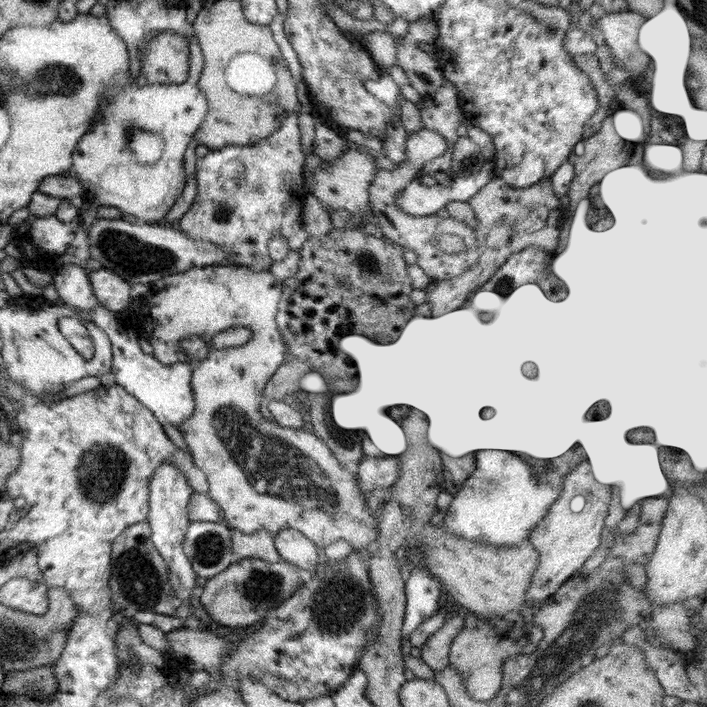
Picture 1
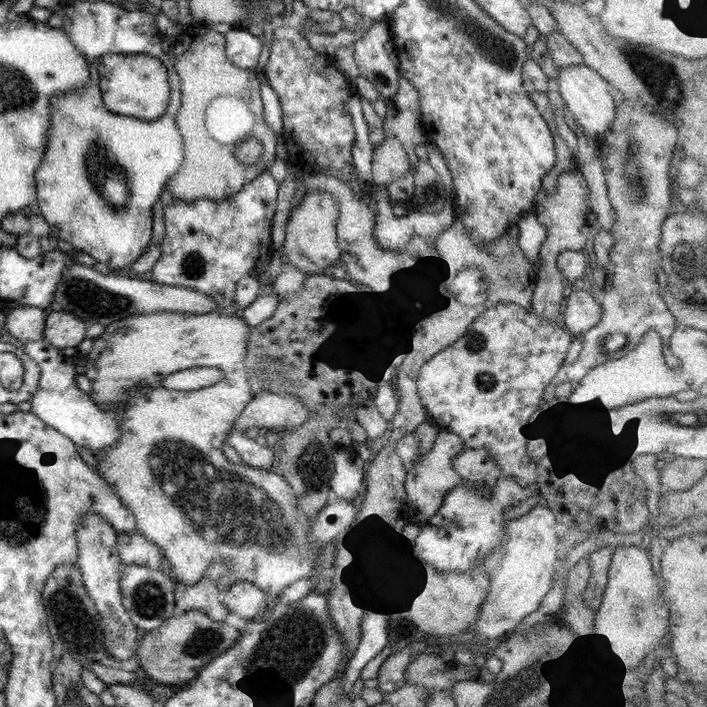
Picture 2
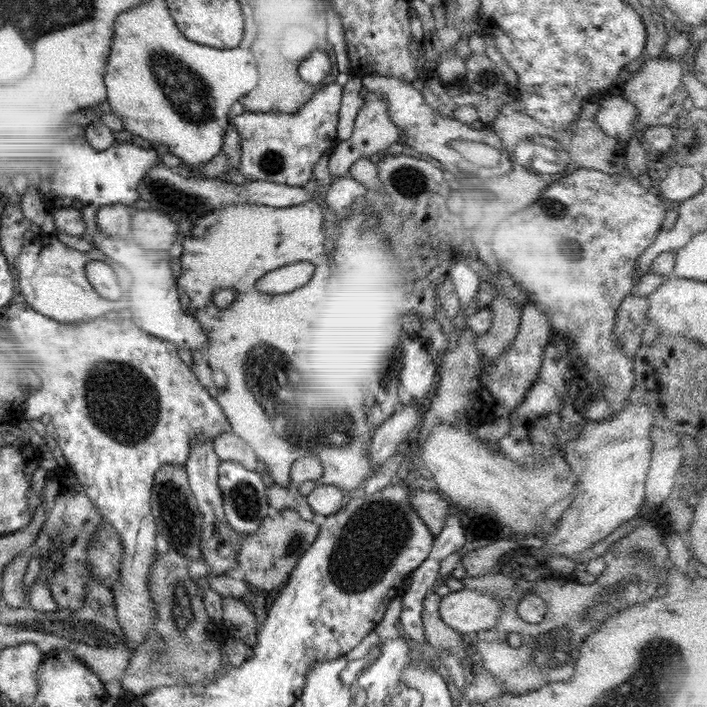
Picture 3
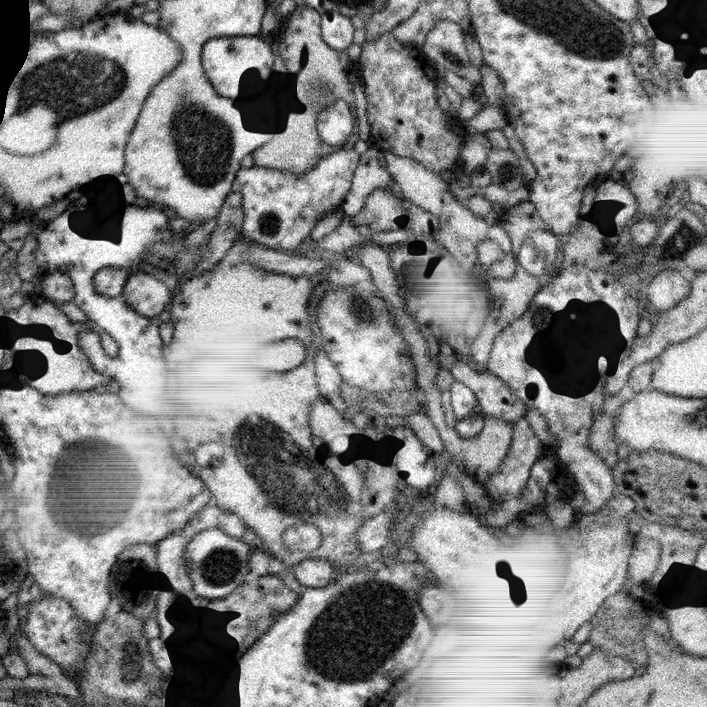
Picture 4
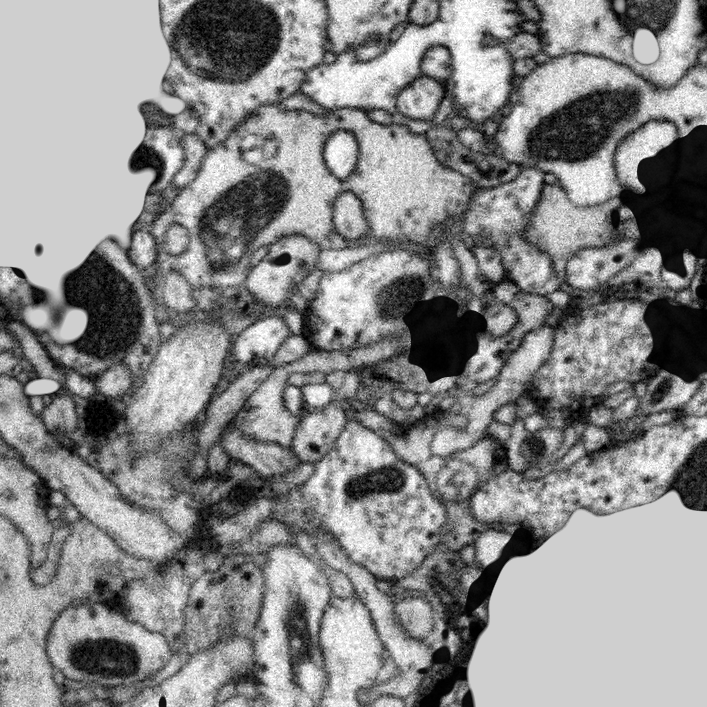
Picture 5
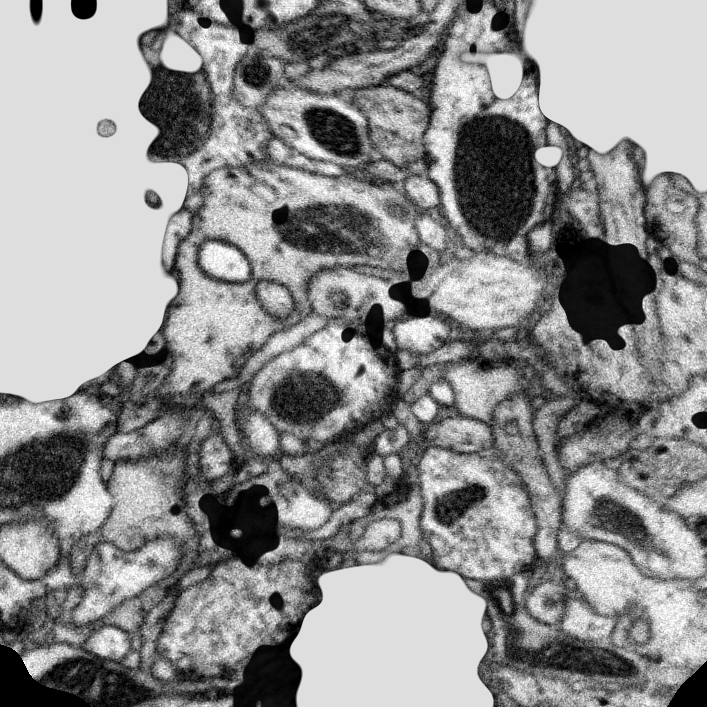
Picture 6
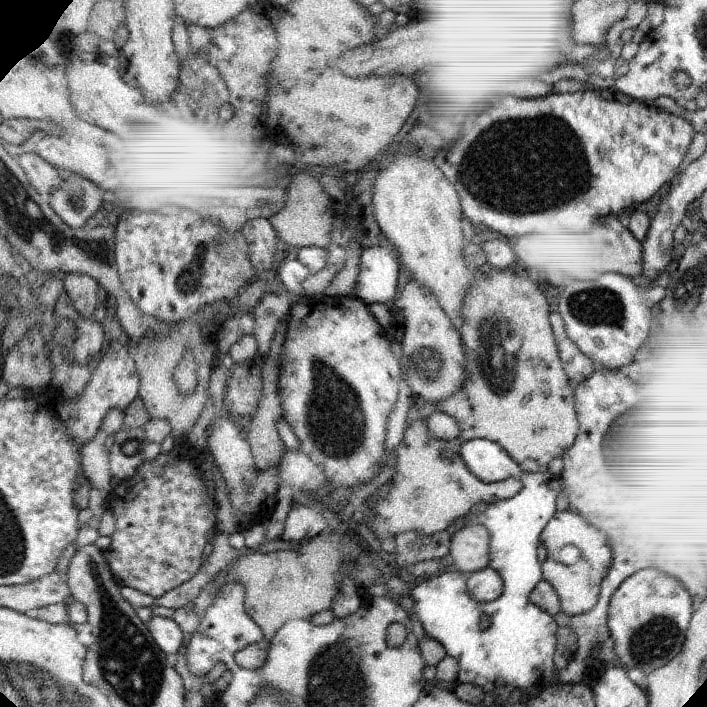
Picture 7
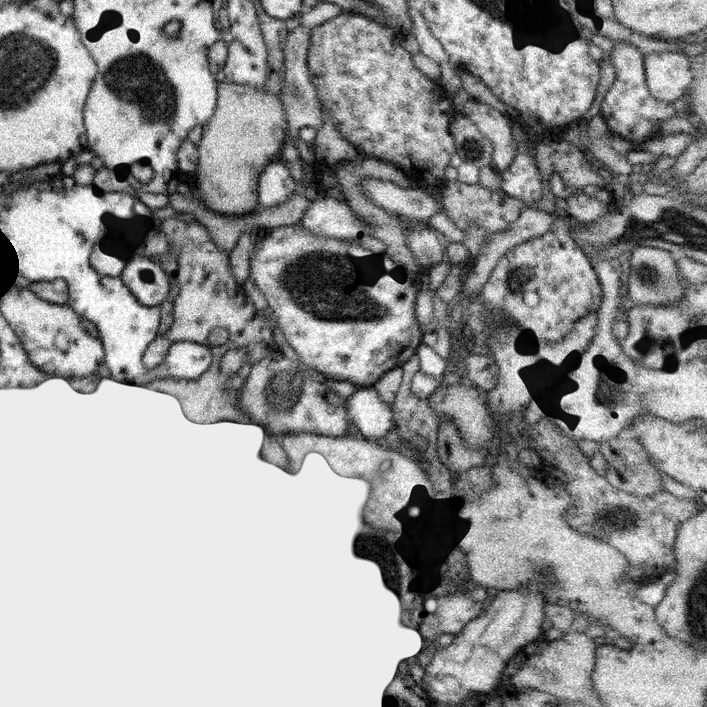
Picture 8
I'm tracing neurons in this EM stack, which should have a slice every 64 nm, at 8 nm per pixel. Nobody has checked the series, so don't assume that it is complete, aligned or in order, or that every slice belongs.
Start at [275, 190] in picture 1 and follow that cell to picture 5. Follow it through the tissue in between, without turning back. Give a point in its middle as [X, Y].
[498, 215]

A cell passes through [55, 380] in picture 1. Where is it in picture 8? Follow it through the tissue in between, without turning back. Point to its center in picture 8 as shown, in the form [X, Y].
[37, 323]

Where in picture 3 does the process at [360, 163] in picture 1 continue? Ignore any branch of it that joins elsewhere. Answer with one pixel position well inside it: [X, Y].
[374, 132]

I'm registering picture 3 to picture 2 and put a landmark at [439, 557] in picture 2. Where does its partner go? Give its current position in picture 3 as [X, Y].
[520, 461]

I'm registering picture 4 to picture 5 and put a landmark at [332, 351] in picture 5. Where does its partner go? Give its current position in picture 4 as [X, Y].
[421, 383]

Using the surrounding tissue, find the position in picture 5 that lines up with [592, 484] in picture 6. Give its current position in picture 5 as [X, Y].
[280, 559]

